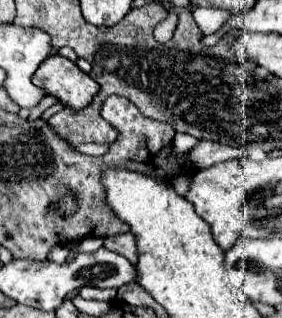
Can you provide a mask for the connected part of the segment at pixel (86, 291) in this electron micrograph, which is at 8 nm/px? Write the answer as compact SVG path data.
M83 286L79 290L81 298L93 298L93 300L113 300L115 294L117 294L115 290L101 290L101 288L95 288L95 286Z

